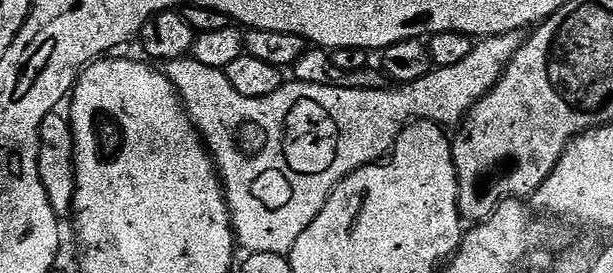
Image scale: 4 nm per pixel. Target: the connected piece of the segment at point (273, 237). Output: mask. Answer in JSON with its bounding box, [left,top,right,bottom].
[163,32,522,256]

